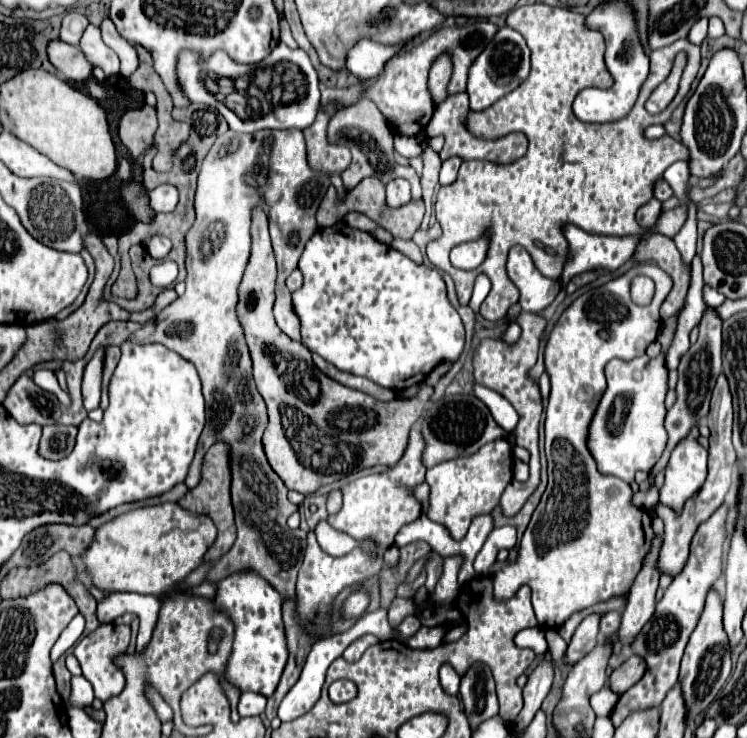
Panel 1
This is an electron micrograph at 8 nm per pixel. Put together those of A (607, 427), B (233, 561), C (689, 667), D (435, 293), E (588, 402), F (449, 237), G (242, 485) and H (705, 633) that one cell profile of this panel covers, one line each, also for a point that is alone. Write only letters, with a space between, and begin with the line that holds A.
A
B G
C H
D
E
F

